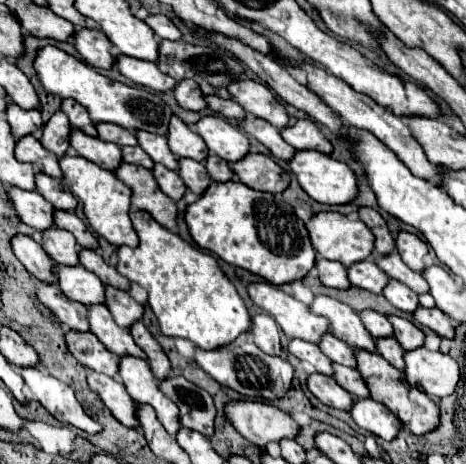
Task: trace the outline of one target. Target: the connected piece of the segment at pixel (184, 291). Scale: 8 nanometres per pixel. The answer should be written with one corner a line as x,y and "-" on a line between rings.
133,211
131,217
141,243
135,249
121,247
117,251
117,271
149,291
149,307
153,309
163,335
189,339
199,349
215,349
225,347
225,343
233,343
237,335
251,331
251,315
213,255
161,227
145,211

